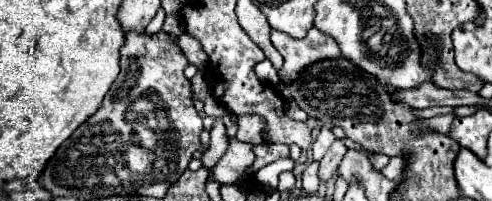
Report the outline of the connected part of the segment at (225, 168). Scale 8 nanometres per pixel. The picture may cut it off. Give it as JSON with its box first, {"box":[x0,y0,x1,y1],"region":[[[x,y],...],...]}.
{"box":[213,138,253,184],"region":[[[233,138],[225,156],[213,166],[213,178],[221,184],[235,184],[249,166],[253,166],[253,144]]]}

